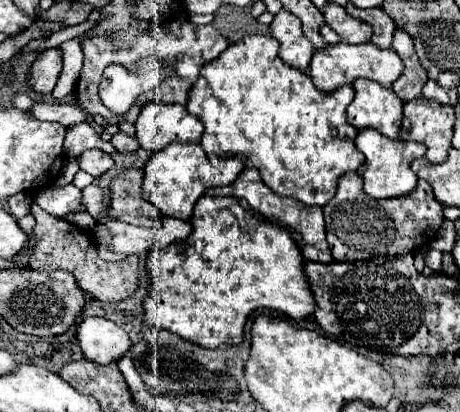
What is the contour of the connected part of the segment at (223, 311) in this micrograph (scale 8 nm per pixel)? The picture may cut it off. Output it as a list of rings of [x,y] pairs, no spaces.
[[[201,197],[195,203],[191,225],[193,233],[185,237],[185,241],[175,241],[165,251],[161,251],[163,253],[157,267],[156,250],[152,249],[148,253],[146,266],[151,288],[143,301],[145,323],[175,333],[205,349],[217,349],[241,345],[245,321],[257,307],[277,309],[295,321],[303,321],[313,313],[315,301],[303,275],[305,261],[287,231],[261,219],[235,197]]]

